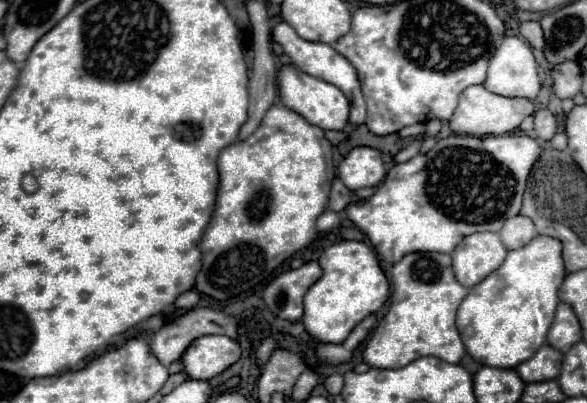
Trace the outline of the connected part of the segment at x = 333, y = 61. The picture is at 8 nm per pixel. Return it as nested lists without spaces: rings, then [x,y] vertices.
[[[280,22],[280,24],[274,26],[272,38],[274,38],[274,42],[278,42],[284,48],[284,52],[290,56],[290,60],[294,62],[296,68],[300,68],[302,72],[306,72],[310,76],[316,76],[316,78],[320,78],[324,82],[330,82],[330,84],[338,86],[350,100],[350,122],[352,124],[364,124],[364,120],[366,120],[366,104],[360,98],[360,82],[358,82],[354,66],[344,56],[340,56],[330,44],[318,44],[318,42],[302,40],[294,32],[294,28],[290,24],[286,24],[286,22]]]

